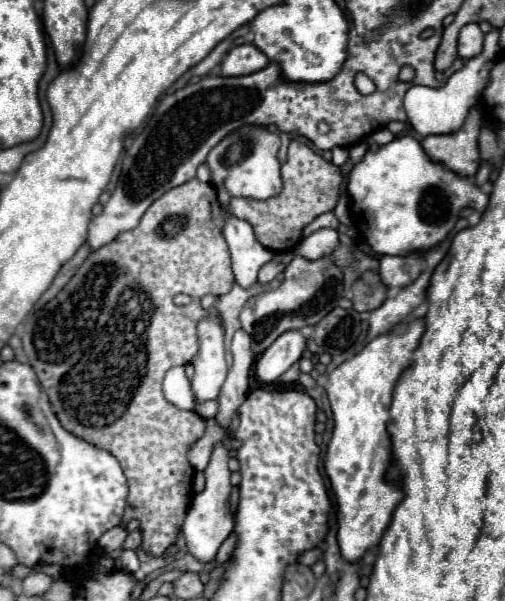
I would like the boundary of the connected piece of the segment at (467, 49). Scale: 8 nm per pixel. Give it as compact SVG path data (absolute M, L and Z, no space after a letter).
M469 23L459 33L459 57L471 59L483 49L483 31L477 23Z

